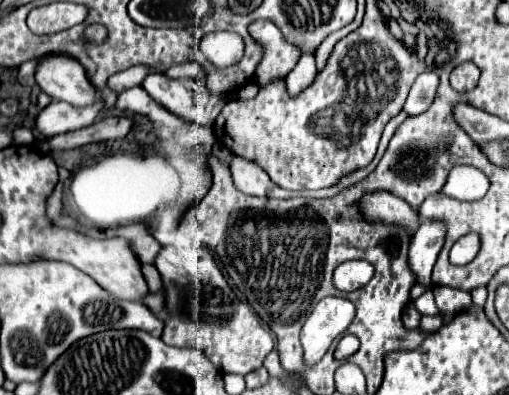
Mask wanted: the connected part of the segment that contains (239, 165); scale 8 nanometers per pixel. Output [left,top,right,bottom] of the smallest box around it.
[231,154,339,198]

